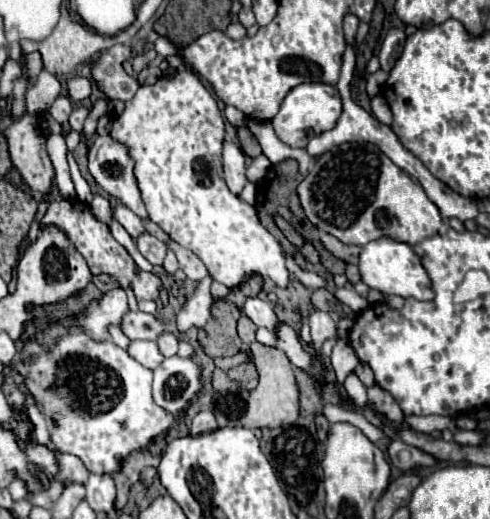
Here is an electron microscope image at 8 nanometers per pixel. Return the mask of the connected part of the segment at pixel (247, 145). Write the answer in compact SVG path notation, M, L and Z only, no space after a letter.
M239 126L239 128L237 128L237 136L239 136L241 148L243 148L243 152L245 152L247 156L255 158L255 156L261 154L261 146L259 146L257 138L251 134L251 130L249 130L247 126Z

